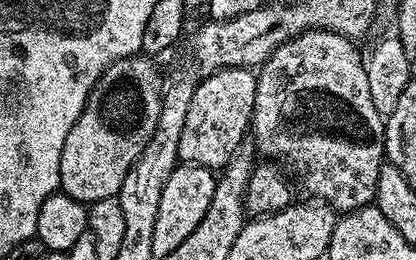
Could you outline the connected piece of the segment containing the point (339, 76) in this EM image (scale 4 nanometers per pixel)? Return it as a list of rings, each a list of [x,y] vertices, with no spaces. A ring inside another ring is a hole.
[[[305,31],[273,50],[269,60],[256,72],[251,124],[251,143],[256,154],[284,165],[294,176],[297,174],[302,185],[313,194],[310,196],[328,203],[338,213],[358,211],[374,202],[379,169],[386,162],[385,119],[371,102],[363,55],[357,52],[357,46],[346,35]]]

